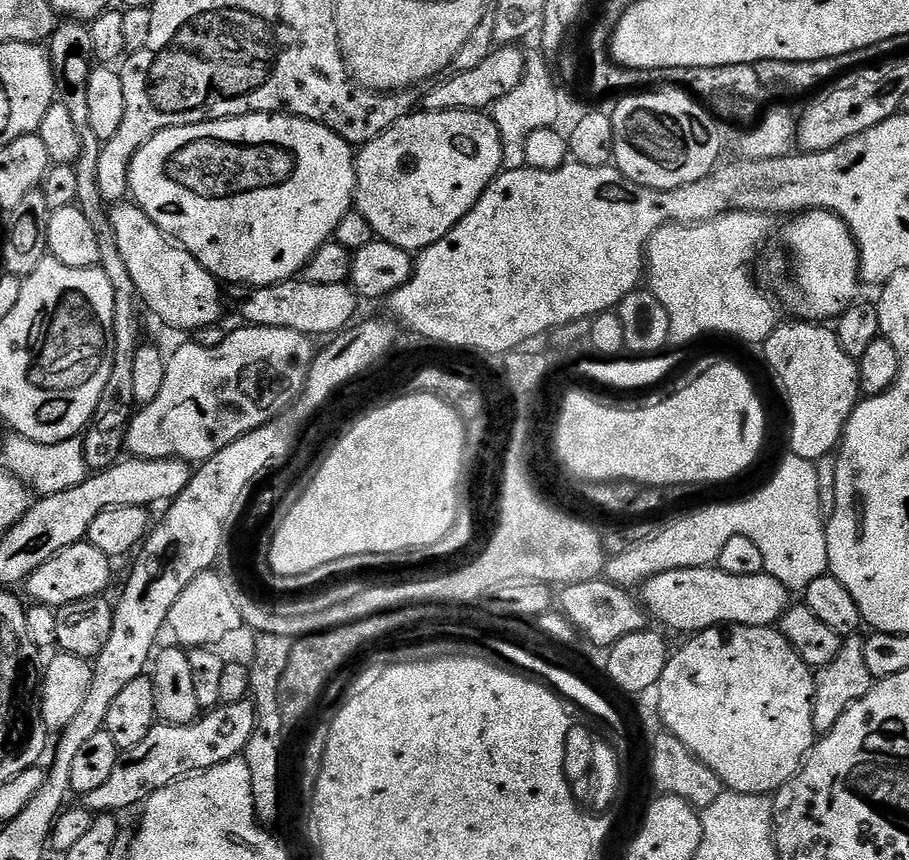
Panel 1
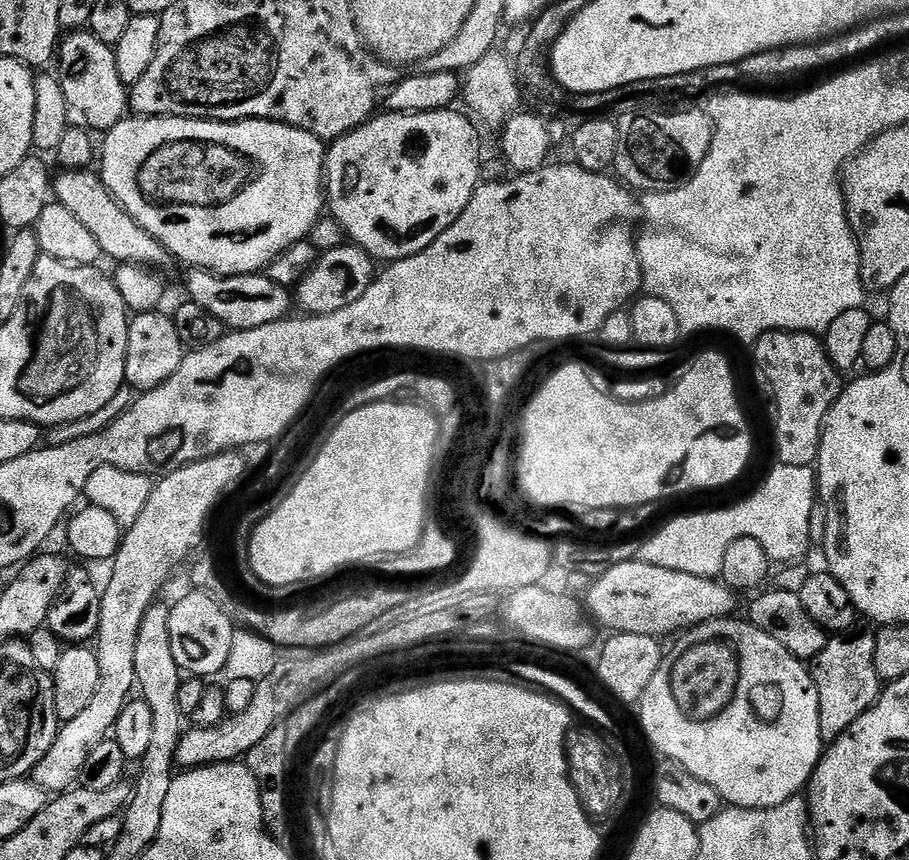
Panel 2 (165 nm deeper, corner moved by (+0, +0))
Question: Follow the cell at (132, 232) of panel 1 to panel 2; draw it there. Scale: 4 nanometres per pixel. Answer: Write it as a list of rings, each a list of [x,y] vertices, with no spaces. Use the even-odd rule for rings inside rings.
[[[61,171],[59,175],[60,177],[57,175],[54,180],[55,199],[62,206],[66,206],[66,210],[70,210],[74,214],[74,218],[78,218],[78,222],[82,222],[82,226],[86,226],[86,230],[90,230],[90,234],[94,234],[94,239],[98,241],[100,251],[105,257],[113,256],[116,262],[123,262],[125,264],[159,266],[158,264],[169,263],[170,257],[165,248],[147,230],[142,226],[138,226],[138,222],[134,222],[131,214],[118,203],[115,196],[111,196],[108,192],[108,187],[104,185],[104,181],[100,179],[95,171]]]

